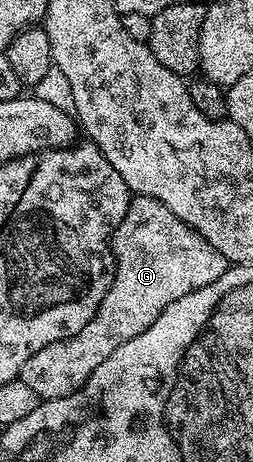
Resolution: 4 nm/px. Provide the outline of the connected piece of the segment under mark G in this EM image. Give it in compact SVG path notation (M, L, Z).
M145 195L129 198L126 217L122 217L122 225L112 234L112 255L116 258L116 272L90 325L78 329L74 337L38 349L38 353L22 365L19 378L38 393L41 401L70 397L70 393L82 389L90 373L94 373L118 345L126 345L126 341L138 337L138 333L146 333L146 329L158 321L166 305L178 301L178 297L186 297L186 293L194 293L194 289L202 289L202 285L210 285L210 281L218 281L230 266L228 259L222 257L206 237L186 225L186 221L174 217L162 201Z

